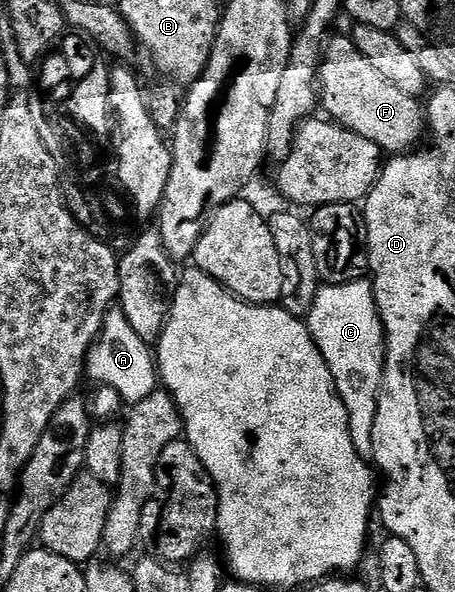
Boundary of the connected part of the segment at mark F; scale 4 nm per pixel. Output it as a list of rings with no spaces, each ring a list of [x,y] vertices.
[[[333,36],[327,42],[320,63],[318,101],[327,116],[337,125],[378,143],[388,155],[411,153],[426,137],[426,109],[417,98],[406,95],[370,64],[370,59],[358,51],[351,36]]]

